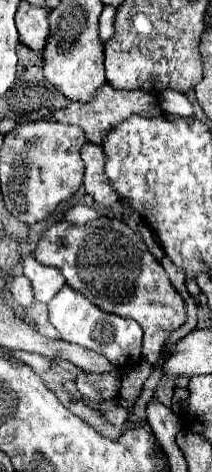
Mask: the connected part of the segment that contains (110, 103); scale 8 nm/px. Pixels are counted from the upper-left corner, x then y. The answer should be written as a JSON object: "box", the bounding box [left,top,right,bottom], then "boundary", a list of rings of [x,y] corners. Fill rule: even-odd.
{"box":[49,84,163,144],"boundary":[[[103,84],[103,88],[97,90],[97,94],[93,96],[91,102],[71,102],[67,108],[55,110],[55,116],[51,116],[49,120],[61,122],[61,124],[75,124],[83,130],[83,134],[89,142],[101,144],[101,136],[107,130],[115,128],[125,118],[129,118],[133,112],[135,114],[145,114],[145,116],[163,114],[163,110],[157,104],[157,98],[151,92],[145,92],[145,90],[117,90],[111,84]]]}

